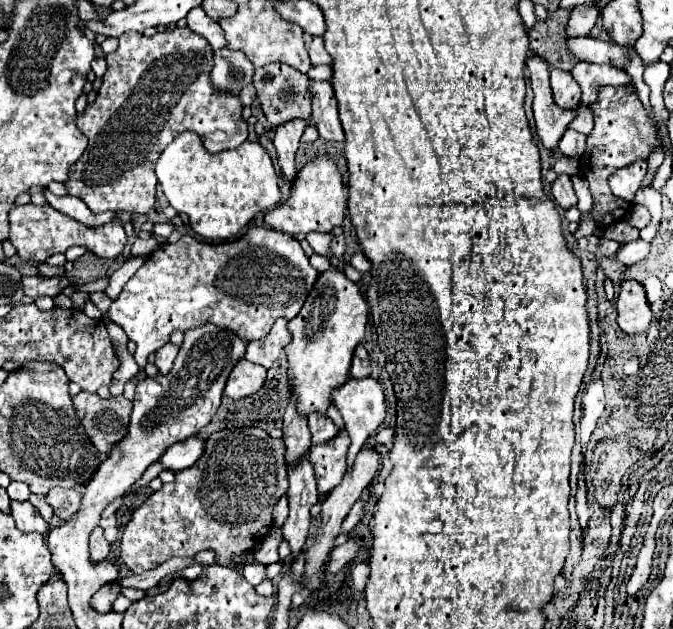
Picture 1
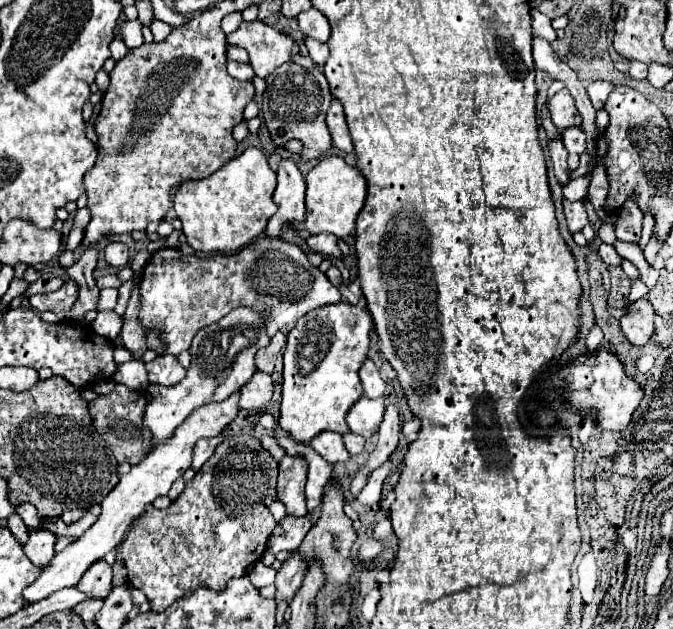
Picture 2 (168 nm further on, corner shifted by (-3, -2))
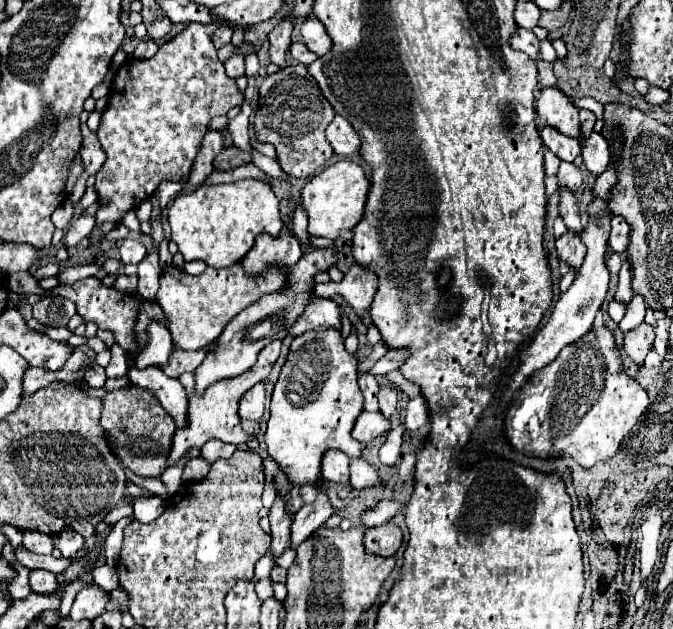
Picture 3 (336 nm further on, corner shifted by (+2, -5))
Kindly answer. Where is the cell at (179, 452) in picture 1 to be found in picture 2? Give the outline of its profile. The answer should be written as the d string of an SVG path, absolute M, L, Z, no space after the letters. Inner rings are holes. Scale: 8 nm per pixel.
M205 438L205 440L199 440L197 442L197 446L195 446L195 452L193 452L193 470L195 472L199 472L201 470L201 466L213 456L213 452L215 452L215 448L219 446L223 442L223 438Z

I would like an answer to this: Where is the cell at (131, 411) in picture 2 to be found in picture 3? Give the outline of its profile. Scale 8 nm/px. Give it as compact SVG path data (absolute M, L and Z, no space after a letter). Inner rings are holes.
M128 385L114 389L102 397L102 417L100 427L106 437L114 441L112 451L120 463L140 477L160 477L166 467L166 457L170 451L172 435L176 431L174 419L164 413L160 401L142 387Z

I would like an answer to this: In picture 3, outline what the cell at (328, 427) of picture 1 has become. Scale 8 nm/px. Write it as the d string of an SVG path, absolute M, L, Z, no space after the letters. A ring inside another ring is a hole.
M338 449L326 451L326 457L322 457L322 479L336 481L336 483L346 483L350 479L348 455L338 451Z

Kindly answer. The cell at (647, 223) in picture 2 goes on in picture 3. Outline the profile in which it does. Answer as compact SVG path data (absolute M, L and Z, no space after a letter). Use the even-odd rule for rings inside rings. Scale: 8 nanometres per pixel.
M624 257L624 265L622 265L622 269L620 269L620 273L618 273L618 291L616 291L616 299L618 301L624 301L624 303L628 303L630 299L632 299L632 295L634 295L634 291L632 291L632 265L630 265L630 261Z

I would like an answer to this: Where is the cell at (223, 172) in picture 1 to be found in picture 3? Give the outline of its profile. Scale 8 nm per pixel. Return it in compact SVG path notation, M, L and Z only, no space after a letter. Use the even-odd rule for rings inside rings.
M260 179L200 185L192 193L182 193L172 199L168 221L172 227L172 241L184 255L184 261L200 259L216 269L224 269L240 261L254 245L256 235L278 235L282 227L278 199L272 187Z

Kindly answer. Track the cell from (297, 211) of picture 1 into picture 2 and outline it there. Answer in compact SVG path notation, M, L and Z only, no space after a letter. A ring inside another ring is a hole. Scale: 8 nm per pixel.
M329 156L319 160L319 164L307 174L307 220L301 228L309 230L309 234L329 232L337 238L347 238L359 216L359 210L365 204L367 196L367 180L355 168L349 166L341 156Z

